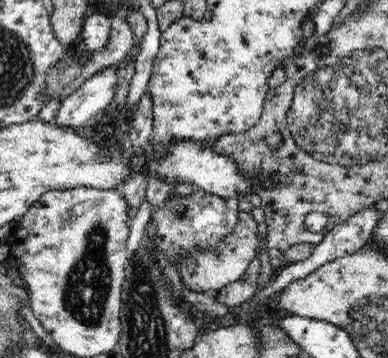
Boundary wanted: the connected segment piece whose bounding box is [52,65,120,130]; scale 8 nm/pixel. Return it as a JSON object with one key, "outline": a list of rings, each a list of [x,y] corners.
{"outline":[[[116,65],[94,73],[94,76],[61,102],[52,124],[74,130],[77,126],[84,126],[88,120],[99,118],[104,110],[113,105],[119,75]]]}

